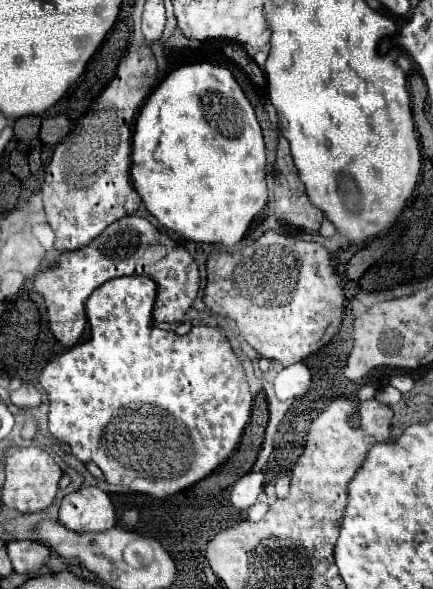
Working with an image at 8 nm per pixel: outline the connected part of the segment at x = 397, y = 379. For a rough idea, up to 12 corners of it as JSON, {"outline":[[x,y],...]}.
{"outline":[[406,374],[394,376],[392,386],[402,394],[410,392],[414,380]]}

